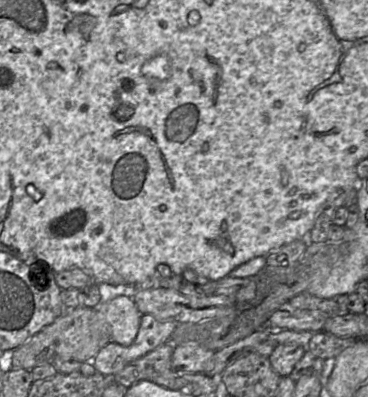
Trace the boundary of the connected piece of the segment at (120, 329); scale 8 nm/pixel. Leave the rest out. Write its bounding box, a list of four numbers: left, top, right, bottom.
[99,296,142,346]

